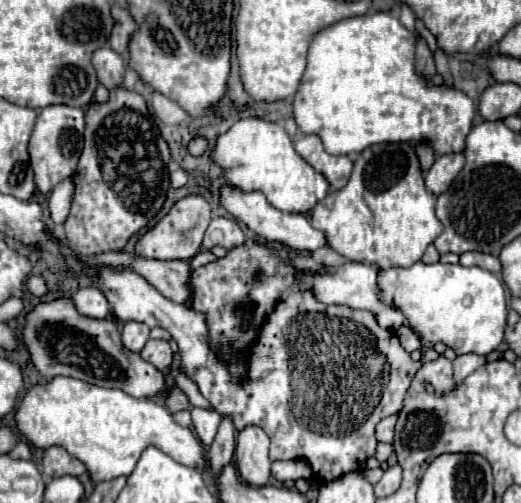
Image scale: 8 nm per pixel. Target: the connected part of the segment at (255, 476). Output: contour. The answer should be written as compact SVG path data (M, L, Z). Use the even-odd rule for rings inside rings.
M249 425L247 429L241 429L237 435L237 449L235 449L235 461L239 467L241 477L251 487L263 487L271 479L269 471L269 437L263 429L257 425Z

